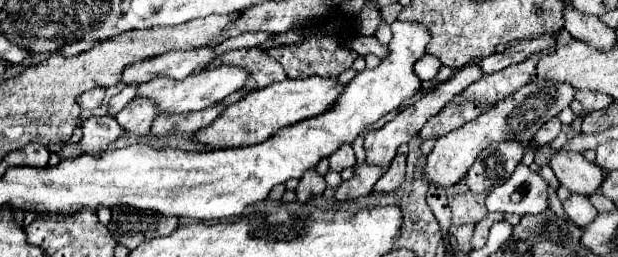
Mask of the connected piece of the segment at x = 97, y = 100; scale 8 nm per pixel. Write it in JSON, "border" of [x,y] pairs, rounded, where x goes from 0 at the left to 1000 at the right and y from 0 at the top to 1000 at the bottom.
{"border":[[[154,339],[134,370],[128,370],[128,409],[134,424],[157,424],[170,385],[170,346],[167,339]]]}

